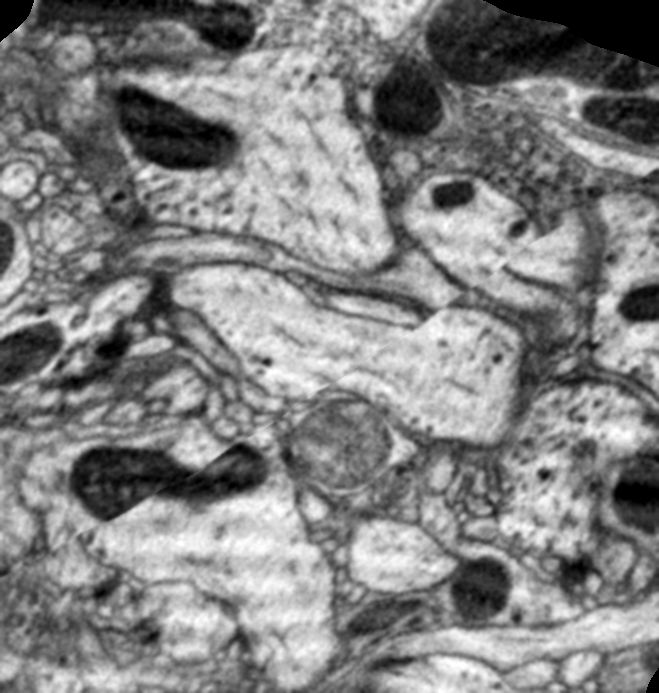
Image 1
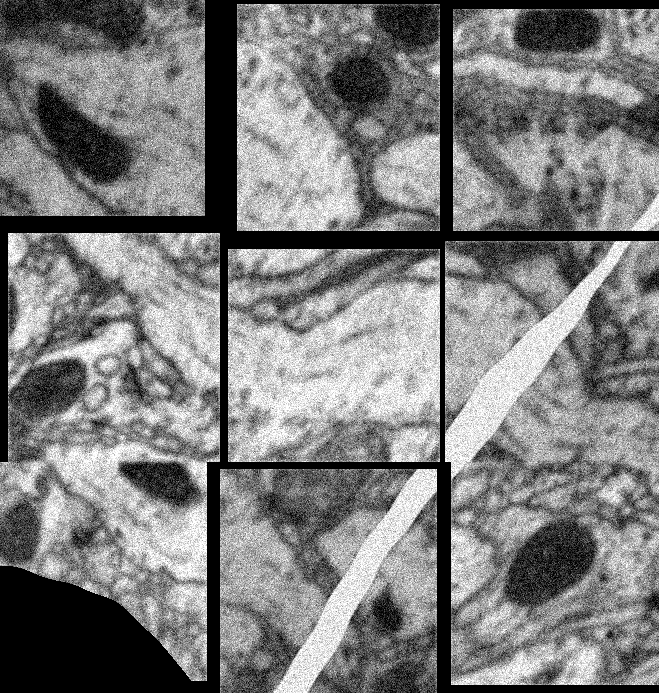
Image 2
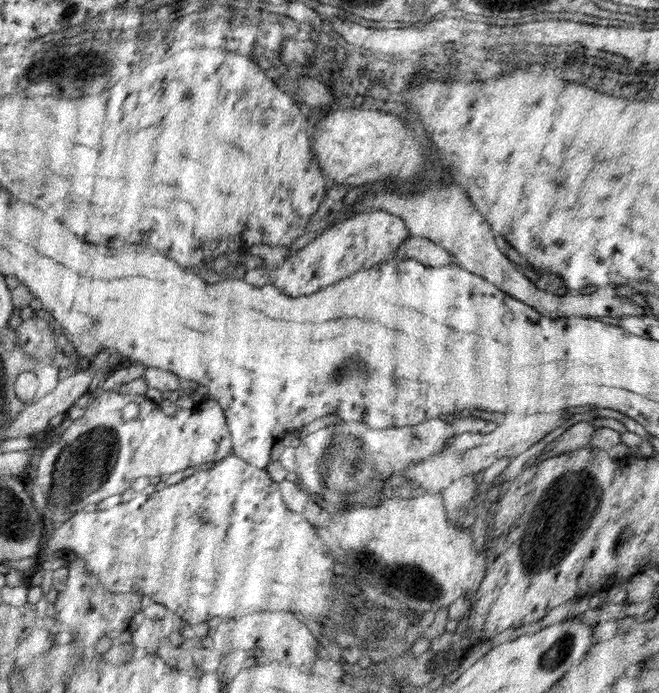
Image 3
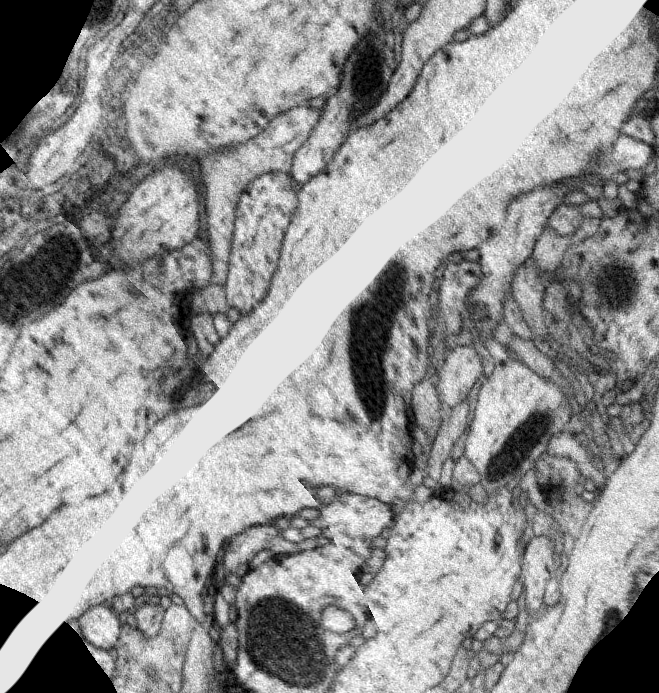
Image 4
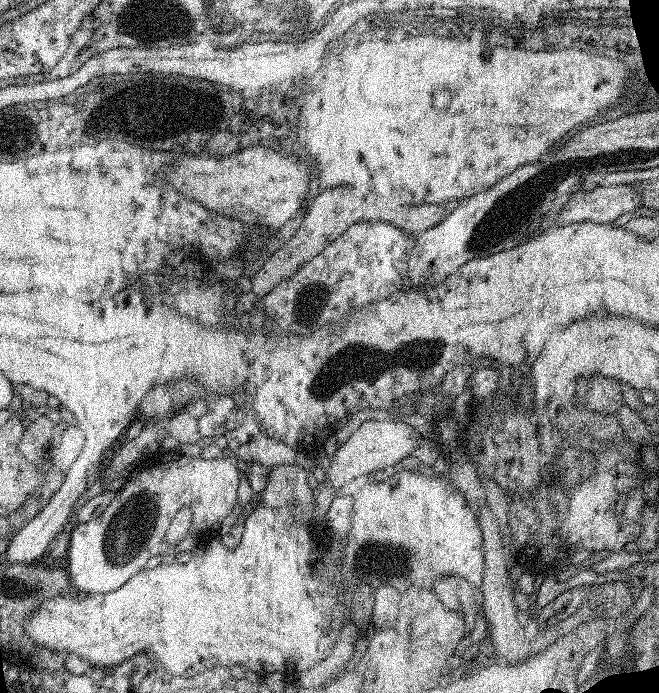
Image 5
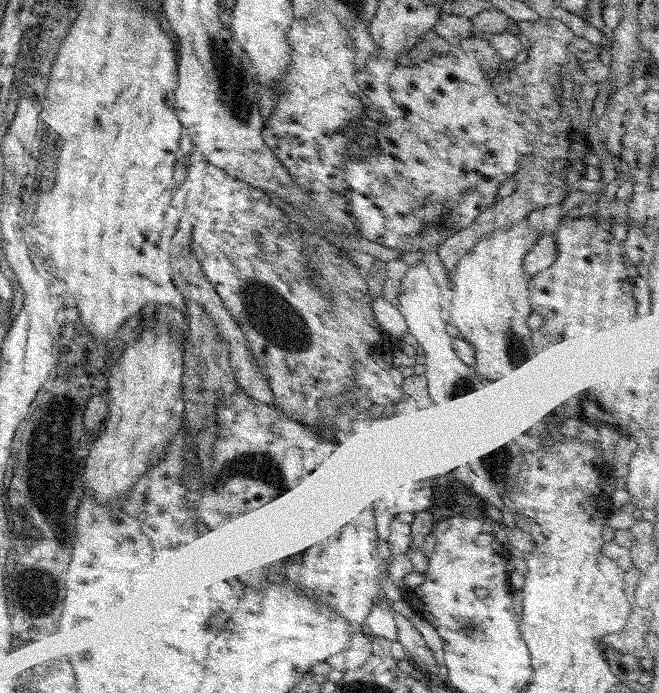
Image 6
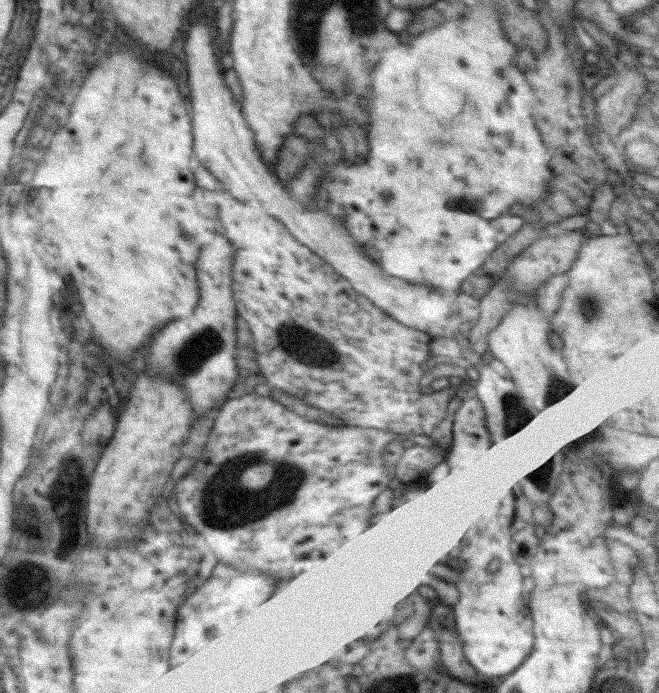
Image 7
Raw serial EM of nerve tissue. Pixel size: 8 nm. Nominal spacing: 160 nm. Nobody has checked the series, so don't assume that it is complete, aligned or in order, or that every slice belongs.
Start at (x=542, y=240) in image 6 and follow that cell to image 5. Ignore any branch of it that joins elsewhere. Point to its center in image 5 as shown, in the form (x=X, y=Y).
(x=456, y=593)

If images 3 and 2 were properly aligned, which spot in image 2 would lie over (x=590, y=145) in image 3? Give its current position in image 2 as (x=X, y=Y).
(x=653, y=187)

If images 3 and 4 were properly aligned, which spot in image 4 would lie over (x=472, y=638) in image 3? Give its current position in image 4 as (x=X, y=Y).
(x=627, y=394)

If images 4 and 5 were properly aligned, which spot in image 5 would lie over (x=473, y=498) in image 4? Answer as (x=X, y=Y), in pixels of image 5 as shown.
(x=341, y=551)

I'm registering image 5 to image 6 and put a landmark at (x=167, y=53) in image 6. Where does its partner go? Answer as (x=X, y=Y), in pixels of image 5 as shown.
(x=524, y=150)

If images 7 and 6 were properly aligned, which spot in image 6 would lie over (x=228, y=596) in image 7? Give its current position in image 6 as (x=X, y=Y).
(x=262, y=650)

